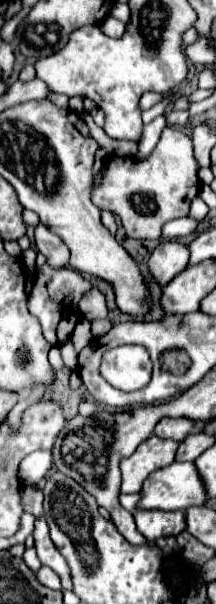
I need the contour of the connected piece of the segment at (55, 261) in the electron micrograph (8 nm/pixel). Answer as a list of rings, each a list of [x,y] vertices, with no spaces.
[[[43,223],[35,225],[35,247],[39,253],[47,257],[47,263],[51,267],[67,267],[69,263],[69,249],[63,245],[63,241],[47,229]]]

